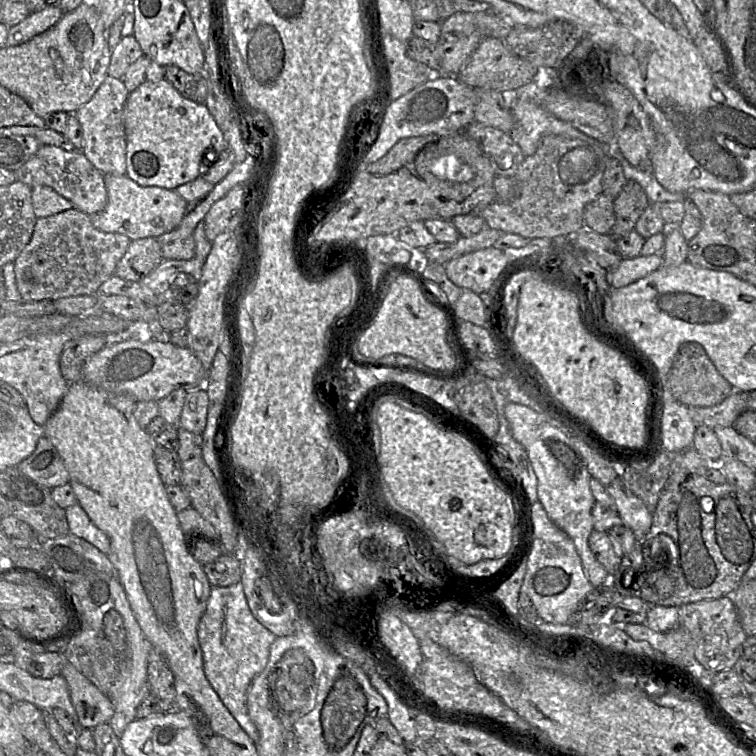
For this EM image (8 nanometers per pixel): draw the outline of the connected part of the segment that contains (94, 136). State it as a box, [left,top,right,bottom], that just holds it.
[75,75,129,175]

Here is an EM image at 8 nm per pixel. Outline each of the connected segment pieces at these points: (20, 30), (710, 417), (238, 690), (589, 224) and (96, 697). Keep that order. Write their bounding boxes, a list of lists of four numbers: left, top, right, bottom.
[[6,6,63,46],[687,390,749,427],[197,582,276,743],[584,194,615,235],[61,662,114,729]]

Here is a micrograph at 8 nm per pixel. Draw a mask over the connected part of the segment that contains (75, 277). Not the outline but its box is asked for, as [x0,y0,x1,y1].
[13,208,131,302]

